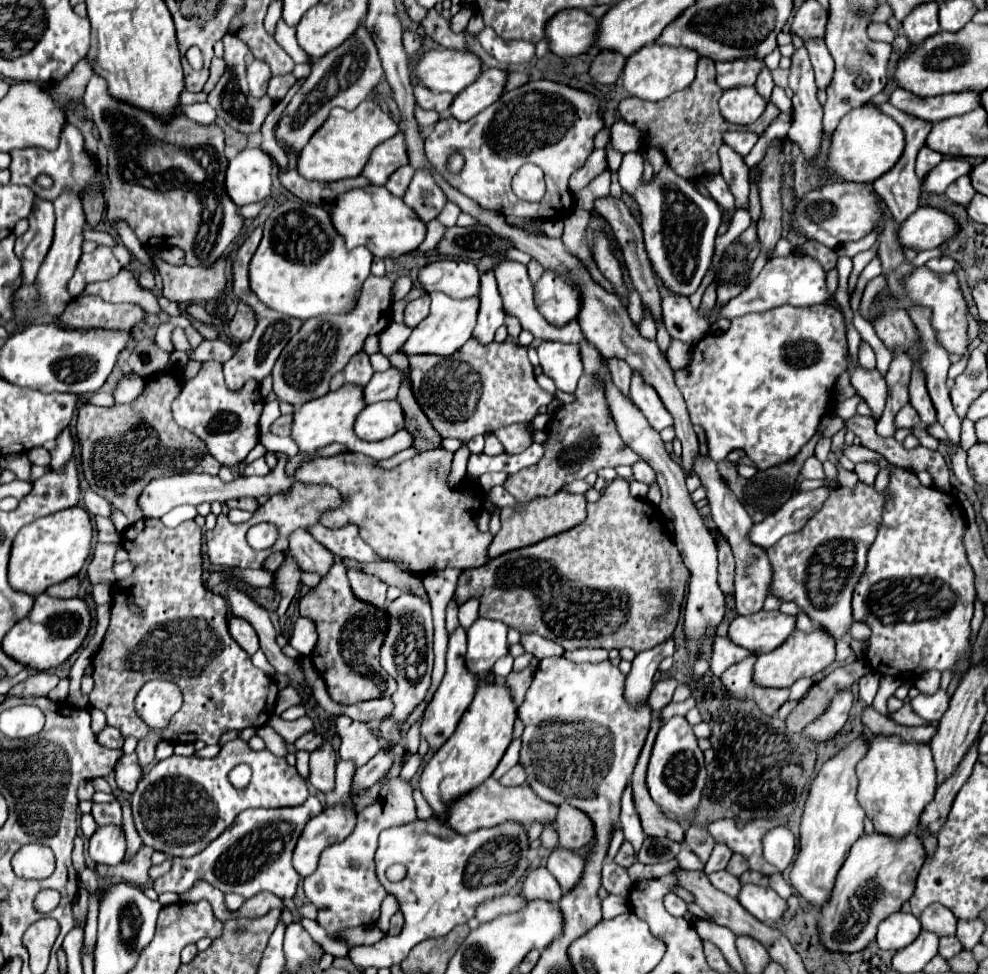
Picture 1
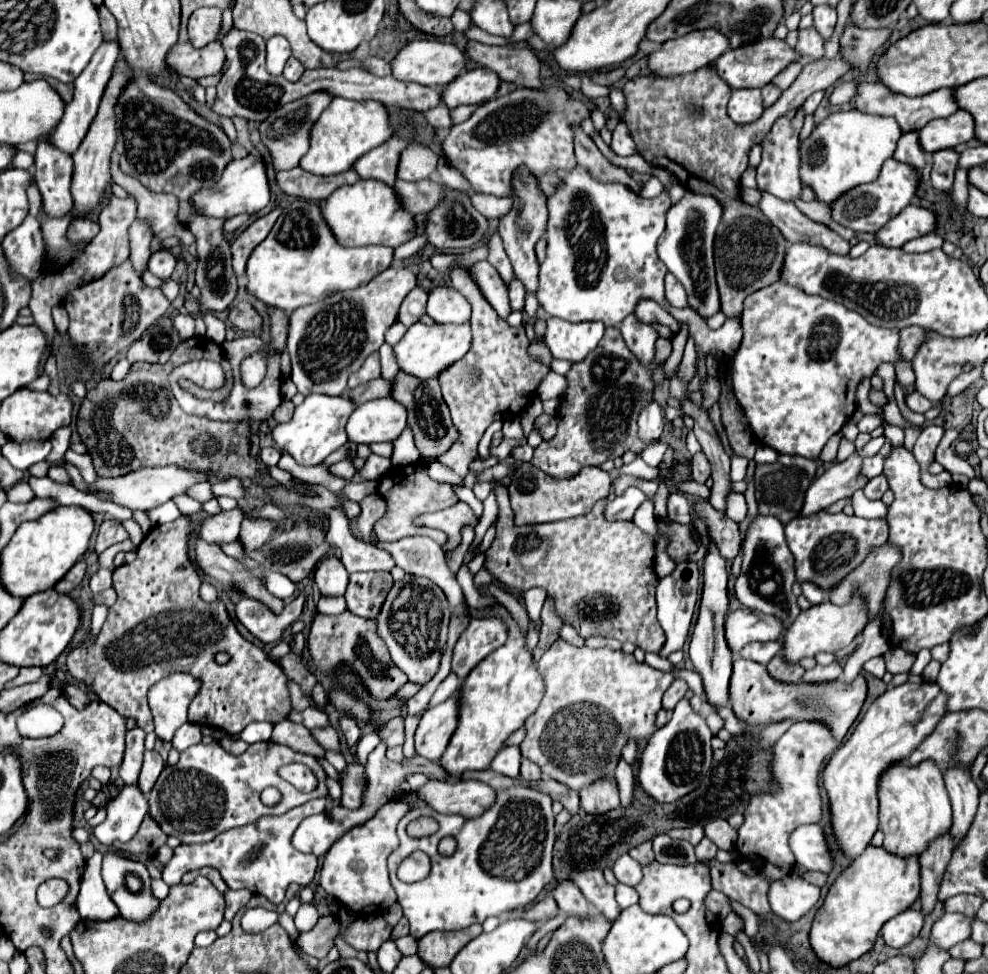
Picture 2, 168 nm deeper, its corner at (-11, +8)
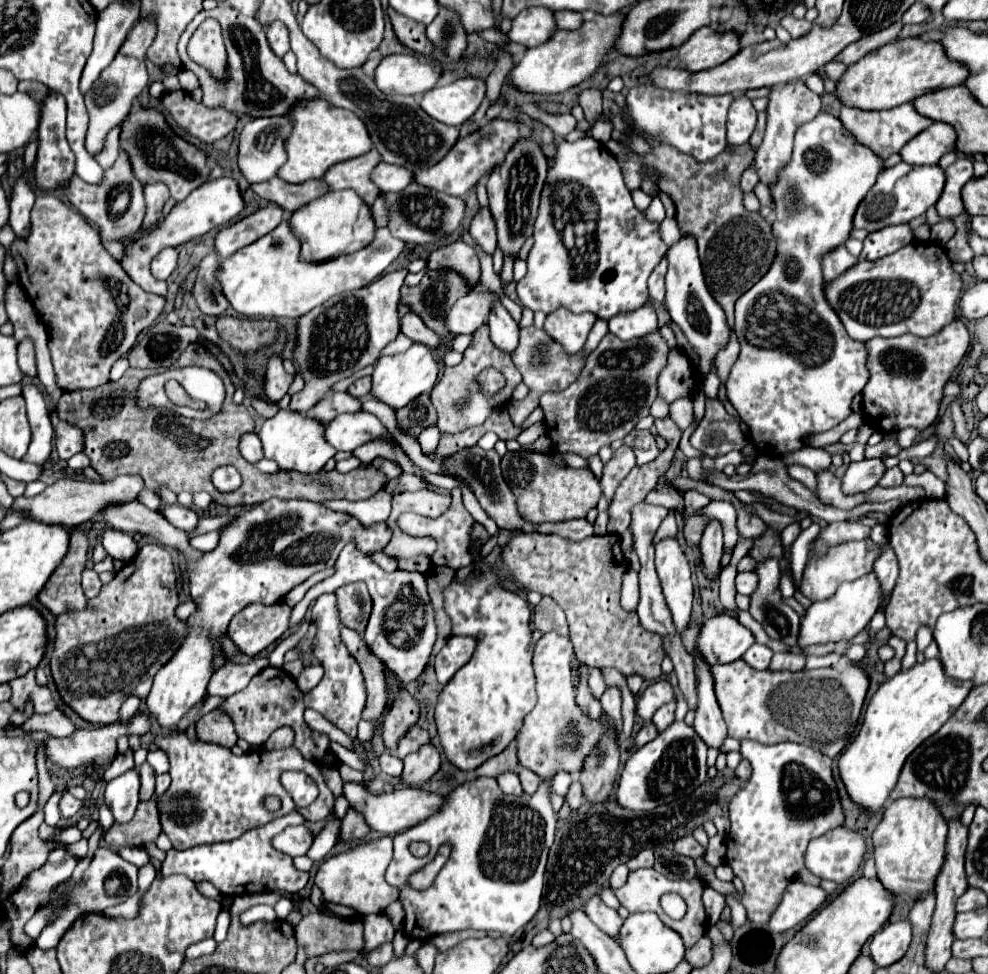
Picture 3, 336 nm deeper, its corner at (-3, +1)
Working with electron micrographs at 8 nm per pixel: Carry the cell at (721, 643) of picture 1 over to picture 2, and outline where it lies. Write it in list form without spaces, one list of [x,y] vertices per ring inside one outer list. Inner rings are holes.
[[[779,641],[751,643],[751,645],[745,645],[745,647],[739,651],[739,657],[751,659],[751,661],[757,661],[757,663],[767,665],[779,651],[781,651],[781,649],[779,649]]]

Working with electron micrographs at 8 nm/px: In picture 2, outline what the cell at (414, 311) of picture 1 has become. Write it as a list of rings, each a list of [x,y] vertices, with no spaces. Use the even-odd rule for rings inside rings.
[[[433,287],[429,291],[427,315],[437,323],[465,323],[471,317],[471,305],[451,287]]]

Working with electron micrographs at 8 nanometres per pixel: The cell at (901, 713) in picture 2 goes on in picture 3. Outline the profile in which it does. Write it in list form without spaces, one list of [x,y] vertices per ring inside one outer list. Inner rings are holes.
[[[931,658],[921,664],[917,662],[883,682],[867,706],[859,734],[839,756],[841,780],[847,786],[851,800],[873,812],[881,810],[889,792],[897,784],[907,756],[957,712],[969,692],[971,684],[967,684],[967,680],[961,682],[945,676],[939,658]]]

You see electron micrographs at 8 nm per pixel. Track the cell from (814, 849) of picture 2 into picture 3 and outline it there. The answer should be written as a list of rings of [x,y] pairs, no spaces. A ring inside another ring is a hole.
[[[841,826],[811,840],[805,854],[805,866],[823,880],[845,884],[857,874],[865,852],[865,838],[859,832]]]

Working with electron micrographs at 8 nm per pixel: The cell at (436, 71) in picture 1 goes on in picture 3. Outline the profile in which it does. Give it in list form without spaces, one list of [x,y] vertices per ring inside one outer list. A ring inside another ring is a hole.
[[[391,54],[381,60],[373,76],[377,88],[387,94],[425,94],[439,82],[433,64],[423,64],[411,54]]]

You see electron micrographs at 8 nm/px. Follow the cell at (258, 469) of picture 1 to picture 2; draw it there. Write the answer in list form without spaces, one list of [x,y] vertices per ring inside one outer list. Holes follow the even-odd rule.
[[[275,447],[261,449],[261,459],[263,459],[265,465],[277,465],[279,463],[279,457],[281,457],[281,451],[275,449]]]

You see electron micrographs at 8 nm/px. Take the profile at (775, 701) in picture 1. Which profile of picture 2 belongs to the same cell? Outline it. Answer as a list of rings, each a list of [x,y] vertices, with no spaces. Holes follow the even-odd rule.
[[[781,655],[773,657],[767,665],[767,671],[771,673],[771,677],[775,677],[777,681],[783,681],[783,683],[795,683],[795,681],[801,681],[805,669],[801,665],[787,665],[783,663]]]

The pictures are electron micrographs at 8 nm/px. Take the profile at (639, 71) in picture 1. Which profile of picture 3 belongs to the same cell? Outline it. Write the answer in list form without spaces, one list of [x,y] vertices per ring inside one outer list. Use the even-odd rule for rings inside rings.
[[[705,26],[679,48],[679,58],[685,60],[687,70],[697,72],[727,62],[731,56],[735,56],[735,52],[739,52],[739,48],[741,42],[735,30],[717,32]]]

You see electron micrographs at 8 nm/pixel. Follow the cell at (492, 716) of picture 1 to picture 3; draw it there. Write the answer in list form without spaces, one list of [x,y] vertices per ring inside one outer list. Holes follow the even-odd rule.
[[[493,574],[469,576],[465,582],[453,580],[443,590],[443,602],[445,614],[453,624],[453,634],[475,638],[477,648],[473,658],[461,670],[457,670],[451,682],[447,682],[447,686],[441,690],[435,708],[435,724],[447,760],[459,770],[475,770],[485,760],[501,754],[515,740],[519,728],[523,726],[523,718],[537,704],[535,674],[531,664],[535,650],[535,642],[531,638],[531,606],[519,594],[505,590],[501,580]]]

